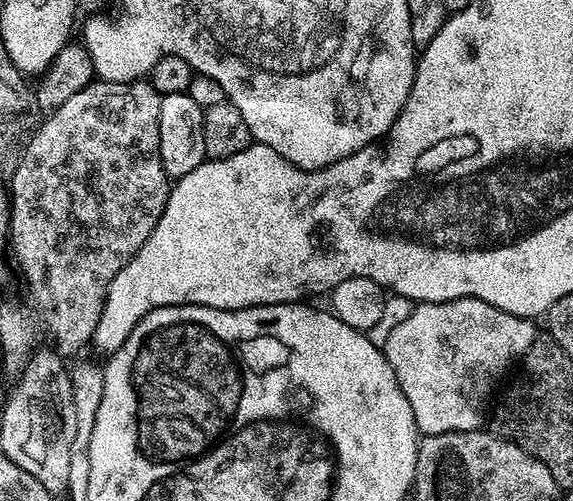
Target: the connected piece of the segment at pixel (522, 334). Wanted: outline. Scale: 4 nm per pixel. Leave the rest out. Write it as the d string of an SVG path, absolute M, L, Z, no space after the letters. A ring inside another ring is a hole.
M478 298L414 305L411 316L407 316L407 320L403 320L403 324L399 324L391 336L387 336L383 349L395 372L395 380L399 380L399 388L403 388L407 396L407 404L411 404L411 412L415 412L418 431L426 435L482 429L490 409L489 397L497 381L509 369L512 371L515 364L525 357L531 344L538 341L539 333L533 326L536 326L534 319L511 316L511 312L503 312Z

